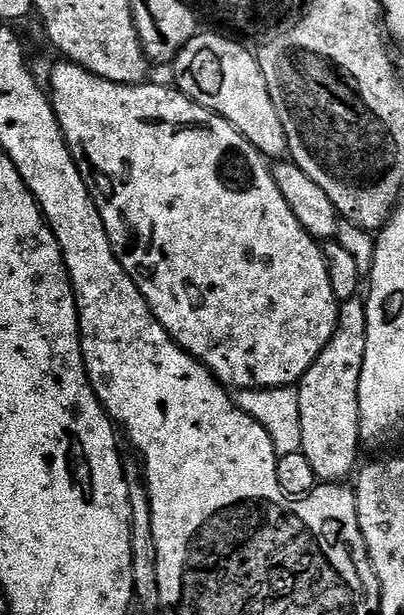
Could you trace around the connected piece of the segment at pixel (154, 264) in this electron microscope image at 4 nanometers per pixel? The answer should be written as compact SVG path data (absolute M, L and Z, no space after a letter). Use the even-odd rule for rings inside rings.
M58 59L58 64L49 72L48 91L51 93L53 109L65 139L65 145L73 156L75 166L103 218L103 226L107 230L107 238L111 242L111 250L115 258L127 270L137 289L143 293L150 310L165 329L167 334L178 346L197 357L198 362L208 368L211 375L224 384L226 389L240 390L242 388L287 388L296 385L307 374L311 362L319 358L323 346L331 342L337 325L337 310L339 301L331 290L331 278L327 278L325 253L322 245L299 226L299 218L291 214L291 206L287 206L283 194L279 194L279 186L275 186L275 178L270 161L262 156L258 148L251 147L247 138L231 122L227 122L219 114L199 106L189 96L178 92L176 87L155 85L150 82L140 84L116 84L107 78L99 78L91 74L83 66L74 64L71 60ZM235 149L244 158L249 167L247 182L250 190L232 192L221 184L217 176L217 167L221 155L225 151Z

